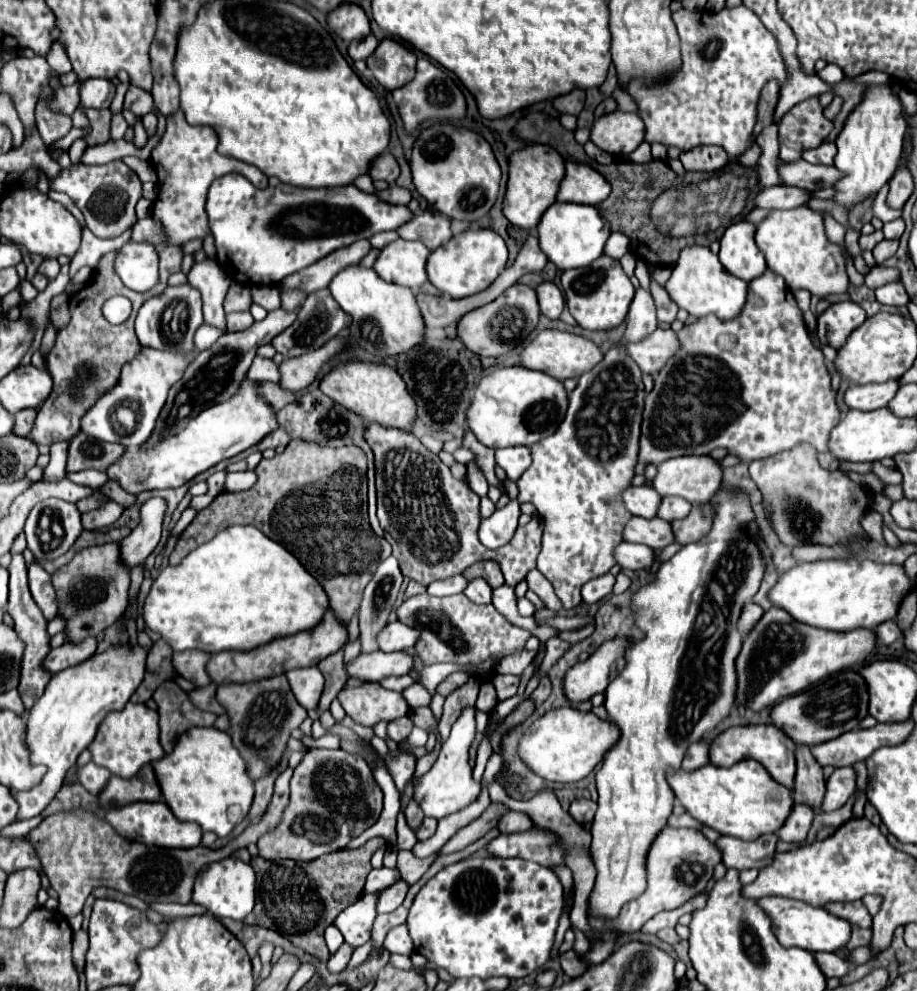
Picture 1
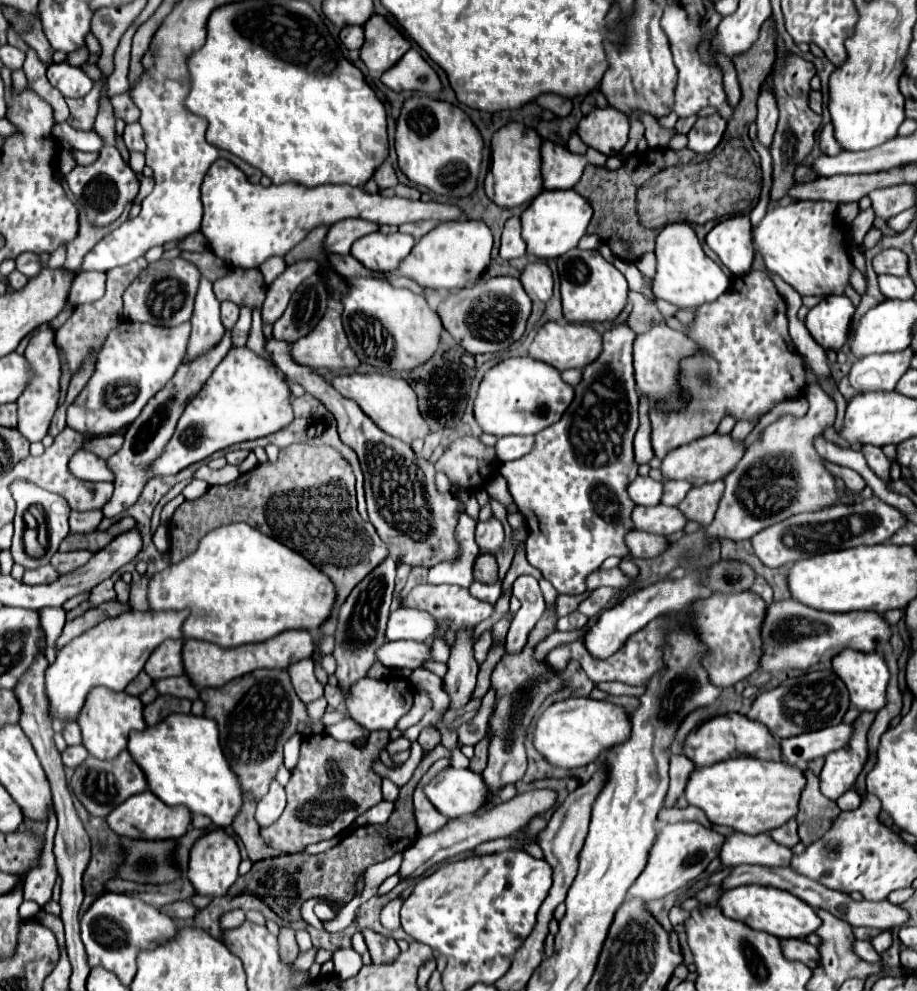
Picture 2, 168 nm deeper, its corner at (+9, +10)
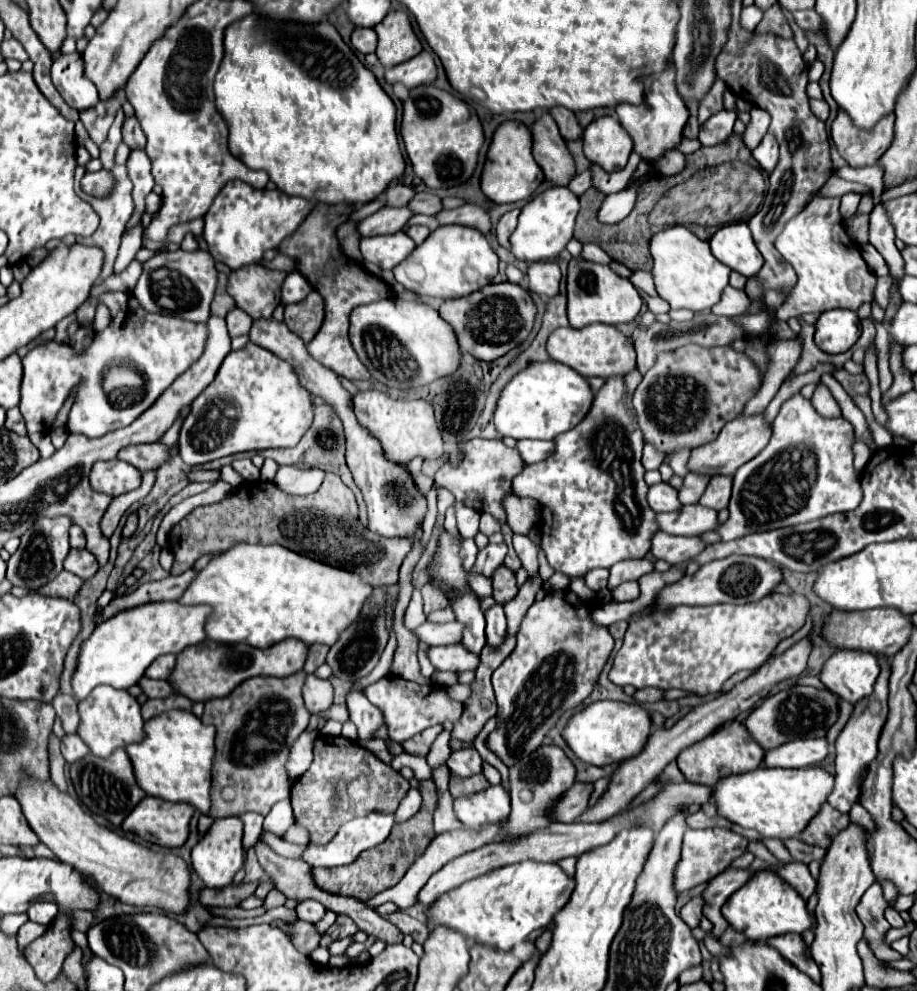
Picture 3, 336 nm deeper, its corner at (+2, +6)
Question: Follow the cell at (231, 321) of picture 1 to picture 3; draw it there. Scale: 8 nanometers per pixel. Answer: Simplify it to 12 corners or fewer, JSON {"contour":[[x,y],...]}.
{"contour":[[237,307],[227,313],[231,337],[247,335],[251,319]]}

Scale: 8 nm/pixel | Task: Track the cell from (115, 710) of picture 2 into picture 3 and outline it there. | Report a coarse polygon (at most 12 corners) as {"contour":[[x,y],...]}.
{"contour":[[95,687],[77,735],[97,757],[145,739],[139,703]]}

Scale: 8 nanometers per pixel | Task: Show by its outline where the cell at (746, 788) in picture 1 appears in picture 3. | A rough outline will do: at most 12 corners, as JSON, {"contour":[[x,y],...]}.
{"contour":[[821,767],[729,775],[719,815],[763,837],[797,837],[821,811]]}

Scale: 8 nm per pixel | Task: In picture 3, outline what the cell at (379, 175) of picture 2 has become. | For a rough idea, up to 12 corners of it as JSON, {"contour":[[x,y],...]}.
{"contour":[[393,183],[385,191],[389,207],[405,207],[415,191]]}

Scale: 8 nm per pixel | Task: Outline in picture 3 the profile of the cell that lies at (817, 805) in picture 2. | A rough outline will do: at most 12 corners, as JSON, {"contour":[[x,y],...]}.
{"contour":[[827,803],[811,819],[799,839],[807,845],[829,847],[849,825]]}

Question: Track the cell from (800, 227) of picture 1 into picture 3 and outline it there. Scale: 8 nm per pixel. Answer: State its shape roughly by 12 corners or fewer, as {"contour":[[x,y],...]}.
{"contour":[[815,197],[775,247],[799,281],[781,321],[875,299],[839,199]]}

